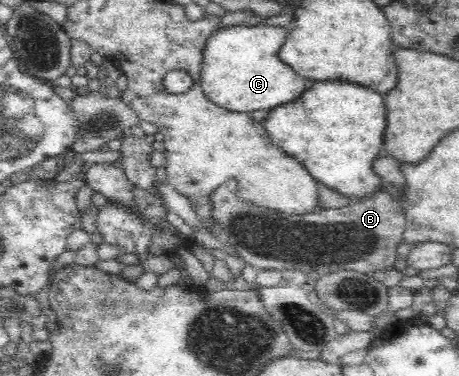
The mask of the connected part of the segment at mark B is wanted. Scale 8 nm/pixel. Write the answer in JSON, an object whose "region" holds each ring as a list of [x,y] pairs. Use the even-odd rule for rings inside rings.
{"region":[[[229,179],[213,192],[211,199],[214,203],[214,218],[220,222],[220,230],[224,231],[225,239],[231,242],[246,264],[252,265],[252,262],[248,262],[247,250],[257,256],[255,260],[265,260],[265,264],[267,260],[279,262],[279,258],[285,254],[285,260],[291,264],[307,262],[311,268],[315,268],[315,272],[319,272],[319,276],[327,274],[329,258],[335,258],[341,268],[361,275],[373,275],[373,272],[379,270],[388,271],[397,262],[397,247],[403,240],[406,213],[402,204],[385,191],[369,194],[347,207],[287,216],[245,205],[237,197],[236,186],[236,181]],[[289,244],[293,252],[289,252]],[[305,250],[309,256],[305,256]]]}

